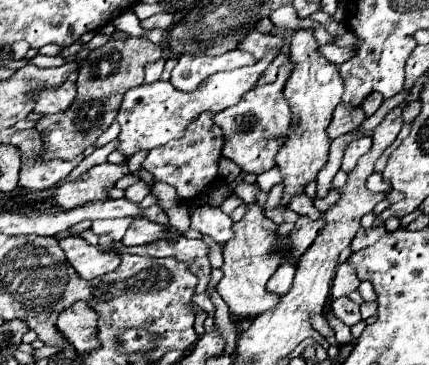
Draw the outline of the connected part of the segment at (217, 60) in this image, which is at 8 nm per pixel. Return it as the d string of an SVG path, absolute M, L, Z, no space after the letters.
M227 51L217 57L209 57L207 53L201 55L181 55L179 63L175 65L171 73L171 83L173 87L181 91L193 91L199 83L203 83L209 75L217 71L227 71L235 67L245 67L253 65L255 57L243 51Z

